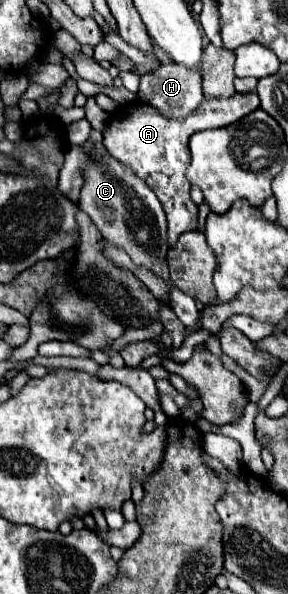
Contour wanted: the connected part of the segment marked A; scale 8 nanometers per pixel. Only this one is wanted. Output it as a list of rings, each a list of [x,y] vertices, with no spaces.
[[[236,93],[228,99],[222,99],[222,97],[202,99],[202,103],[196,107],[192,115],[180,117],[180,119],[162,117],[158,109],[152,109],[152,105],[144,101],[126,103],[110,117],[102,133],[104,147],[114,159],[134,169],[134,173],[142,181],[146,181],[146,185],[162,201],[166,209],[166,217],[168,217],[168,247],[174,247],[182,233],[194,231],[196,219],[198,219],[198,207],[190,199],[190,183],[184,177],[190,165],[190,149],[188,149],[190,135],[202,129],[216,129],[216,127],[232,125],[240,121],[244,115],[256,111],[258,107],[260,107],[260,99],[256,93],[244,93],[244,95]]]

